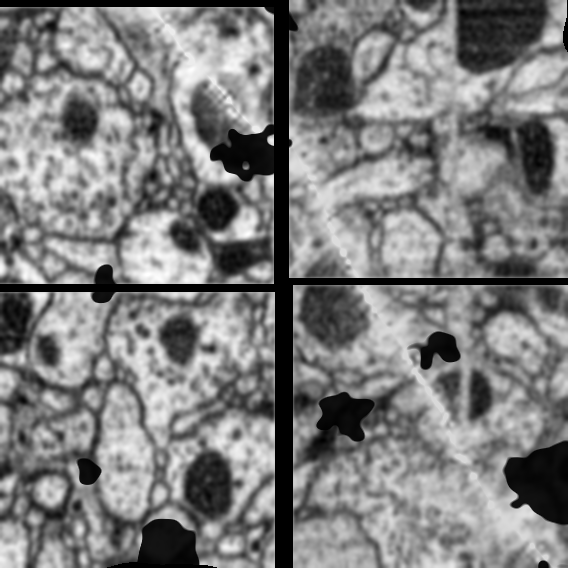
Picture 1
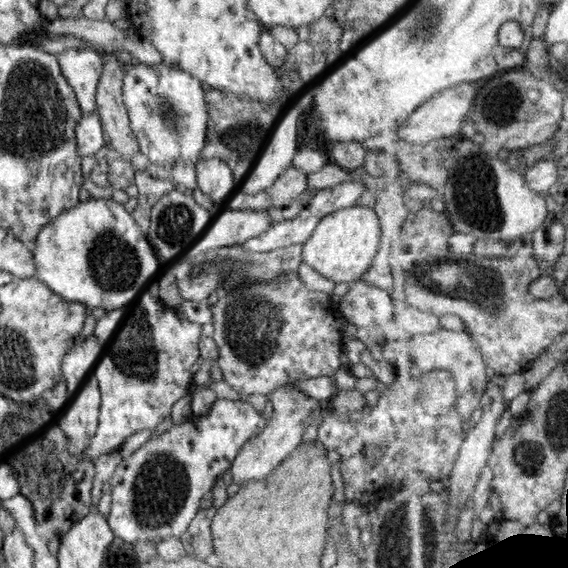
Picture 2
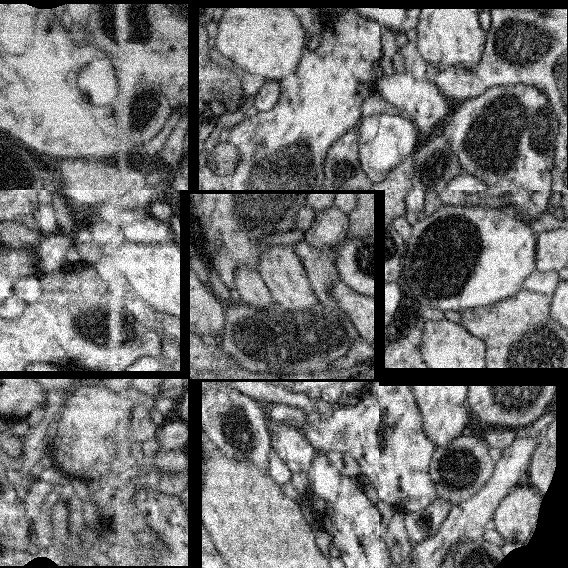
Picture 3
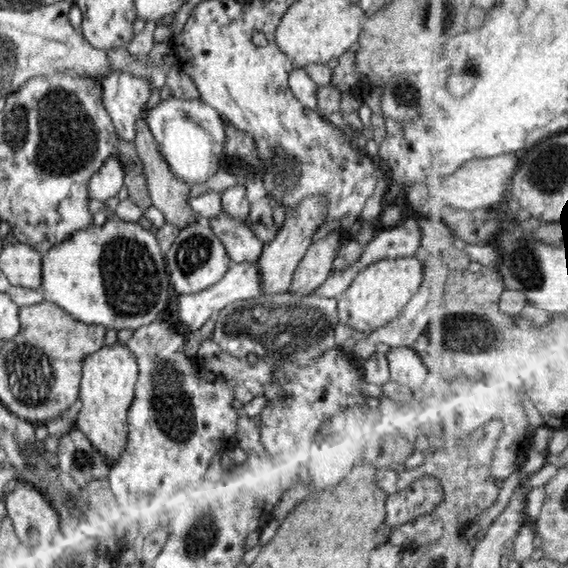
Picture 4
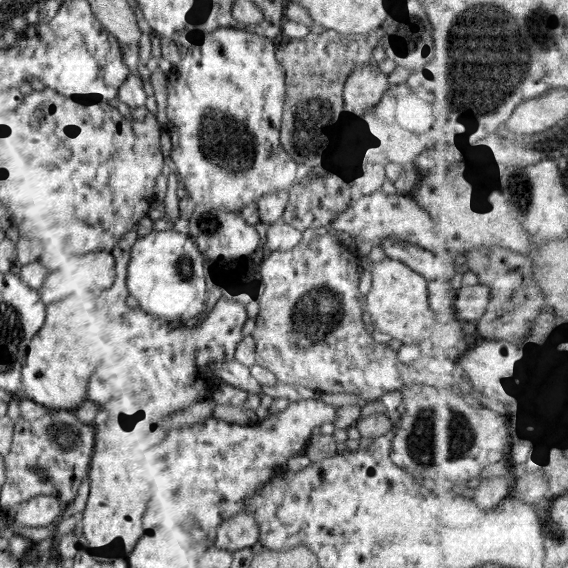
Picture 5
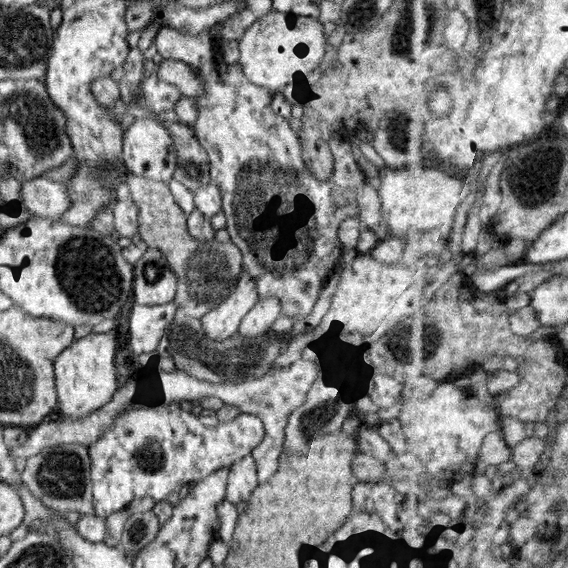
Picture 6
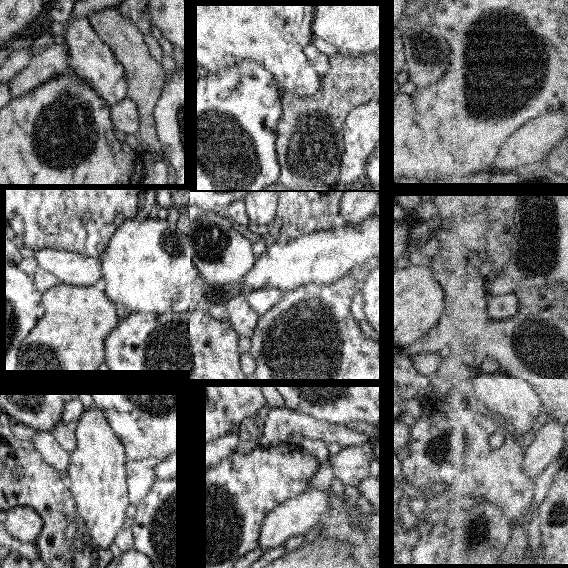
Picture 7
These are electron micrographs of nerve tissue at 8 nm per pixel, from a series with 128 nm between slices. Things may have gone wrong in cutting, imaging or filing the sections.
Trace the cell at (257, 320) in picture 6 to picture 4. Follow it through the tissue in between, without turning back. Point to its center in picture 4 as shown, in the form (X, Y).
(316, 265)

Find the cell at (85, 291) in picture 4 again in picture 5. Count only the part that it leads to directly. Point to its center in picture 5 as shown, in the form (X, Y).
(167, 272)

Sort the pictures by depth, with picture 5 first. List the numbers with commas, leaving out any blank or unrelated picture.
5, 1, 7, 2, 4, 3, 6

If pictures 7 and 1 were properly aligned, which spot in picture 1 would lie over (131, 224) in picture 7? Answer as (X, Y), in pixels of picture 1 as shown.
(133, 210)

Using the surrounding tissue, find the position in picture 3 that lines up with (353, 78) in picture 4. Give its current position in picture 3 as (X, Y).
(215, 83)

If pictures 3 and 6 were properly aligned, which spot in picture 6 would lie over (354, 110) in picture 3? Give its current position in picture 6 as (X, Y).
(195, 112)

